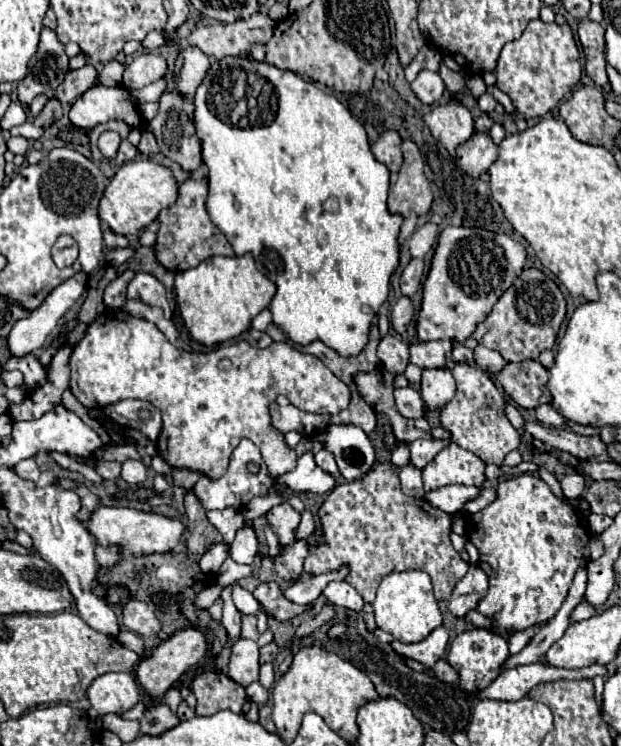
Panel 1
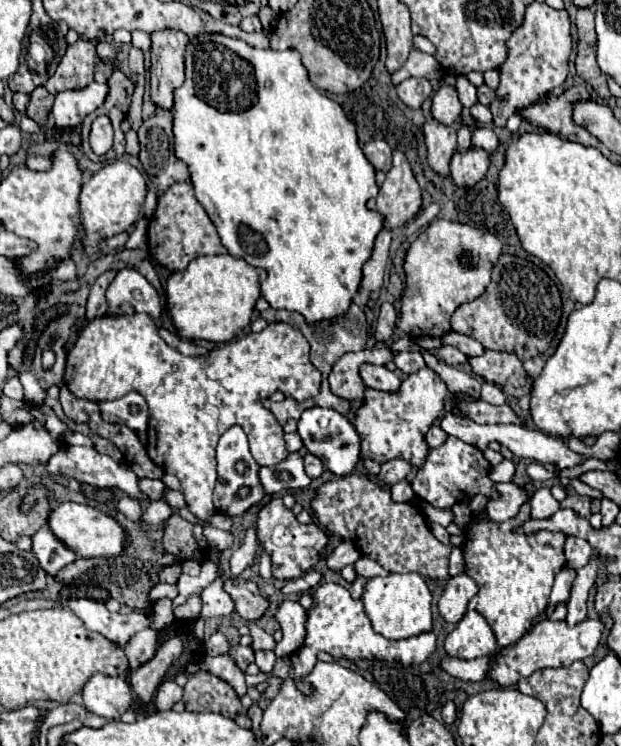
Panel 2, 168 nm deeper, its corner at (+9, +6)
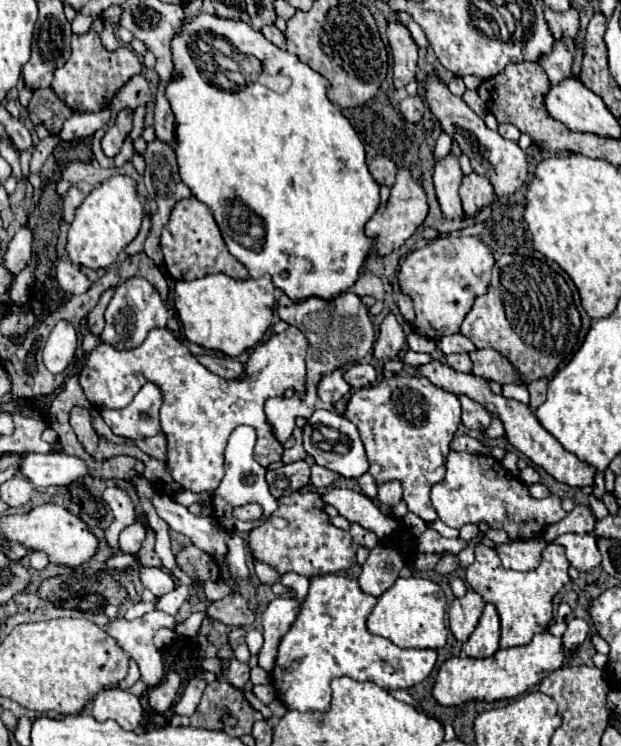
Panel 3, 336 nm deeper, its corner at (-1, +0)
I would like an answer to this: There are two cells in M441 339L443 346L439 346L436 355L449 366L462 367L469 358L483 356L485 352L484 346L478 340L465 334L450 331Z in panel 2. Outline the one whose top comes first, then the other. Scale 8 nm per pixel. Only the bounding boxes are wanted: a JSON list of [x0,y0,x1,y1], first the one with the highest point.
[[441,331,485,359],[436,346,469,367]]

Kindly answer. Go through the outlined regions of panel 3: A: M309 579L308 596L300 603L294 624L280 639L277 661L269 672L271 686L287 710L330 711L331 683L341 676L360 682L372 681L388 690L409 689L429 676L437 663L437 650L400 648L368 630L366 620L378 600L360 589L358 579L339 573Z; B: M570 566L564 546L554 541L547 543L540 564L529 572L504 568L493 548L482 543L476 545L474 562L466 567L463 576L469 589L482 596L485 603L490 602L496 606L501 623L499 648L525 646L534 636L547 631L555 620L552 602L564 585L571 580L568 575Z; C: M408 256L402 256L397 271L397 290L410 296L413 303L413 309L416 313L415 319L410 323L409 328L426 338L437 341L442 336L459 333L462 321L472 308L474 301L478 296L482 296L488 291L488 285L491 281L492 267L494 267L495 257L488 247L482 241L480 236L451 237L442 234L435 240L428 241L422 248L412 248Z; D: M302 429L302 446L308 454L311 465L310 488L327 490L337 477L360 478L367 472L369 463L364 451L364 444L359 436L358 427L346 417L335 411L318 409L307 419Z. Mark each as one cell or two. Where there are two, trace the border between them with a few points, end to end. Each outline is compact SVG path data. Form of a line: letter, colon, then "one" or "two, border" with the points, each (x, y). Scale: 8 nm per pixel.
A: one
B: one
C: one
D: two, border (312, 462), (323, 465), (339, 475)

